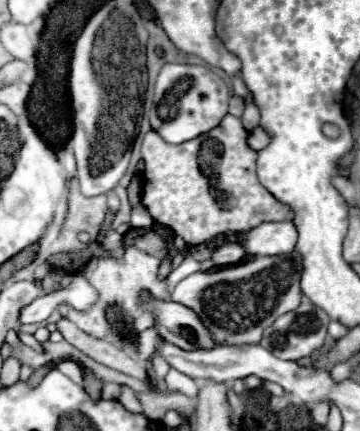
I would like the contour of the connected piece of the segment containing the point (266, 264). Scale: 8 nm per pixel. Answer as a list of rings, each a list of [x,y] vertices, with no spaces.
[[[292,251],[292,255],[252,257],[212,273],[192,273],[174,287],[172,301],[192,309],[204,327],[208,327],[214,343],[258,345],[264,329],[280,315],[294,311],[302,301],[300,253]]]

